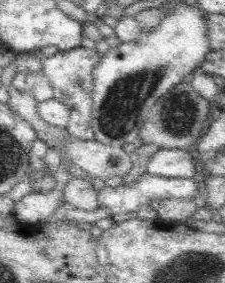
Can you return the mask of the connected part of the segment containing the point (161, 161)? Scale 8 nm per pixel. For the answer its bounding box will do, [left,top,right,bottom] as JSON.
[145,149,199,178]

